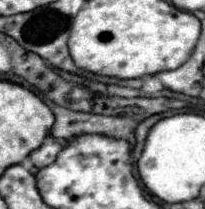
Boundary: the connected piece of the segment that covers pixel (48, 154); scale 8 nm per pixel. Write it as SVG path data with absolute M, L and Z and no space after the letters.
M49 142L49 144L43 144L39 150L31 152L31 160L37 168L45 168L47 164L53 164L55 162L55 156L63 150L63 144L59 142Z

